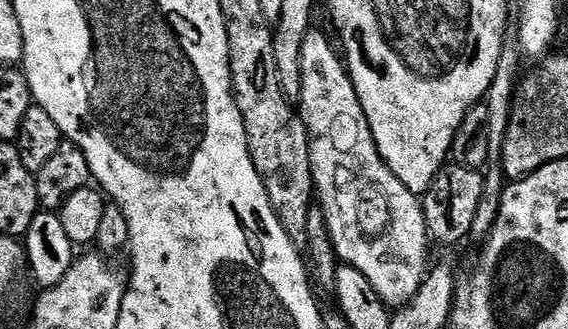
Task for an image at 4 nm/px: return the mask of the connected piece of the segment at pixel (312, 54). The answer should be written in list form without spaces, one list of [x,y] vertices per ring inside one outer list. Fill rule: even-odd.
[[[310,28],[307,36],[303,40],[303,53],[299,56],[299,72],[301,73],[301,97],[299,99],[299,117],[301,123],[305,125],[305,131],[309,134],[309,159],[311,160],[311,176],[313,177],[313,188],[315,191],[316,201],[319,203],[319,209],[325,214],[325,223],[329,229],[329,235],[333,241],[333,247],[337,249],[338,259],[342,263],[354,266],[354,268],[363,273],[368,283],[375,288],[376,294],[391,310],[399,309],[409,301],[409,286],[413,286],[413,282],[409,282],[409,274],[418,274],[421,270],[425,270],[425,257],[429,254],[429,246],[431,247],[431,239],[429,237],[429,229],[425,226],[425,211],[423,202],[418,195],[413,194],[400,182],[395,176],[395,172],[391,172],[391,168],[387,168],[387,164],[383,160],[383,156],[379,152],[379,148],[373,139],[371,128],[367,124],[367,116],[363,112],[363,104],[359,104],[359,96],[353,87],[353,81],[349,75],[346,63],[343,61],[342,55],[333,51],[333,46],[329,43],[329,38],[323,31],[318,28]],[[385,213],[389,213],[390,222],[381,218]]]

